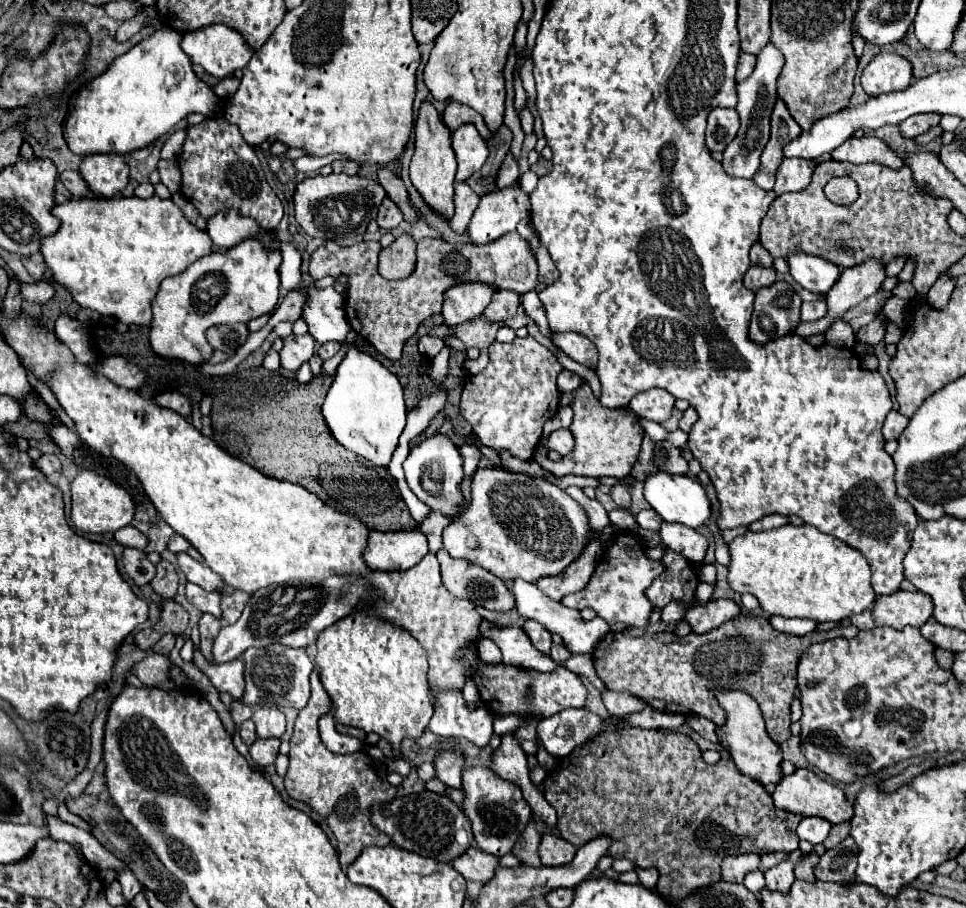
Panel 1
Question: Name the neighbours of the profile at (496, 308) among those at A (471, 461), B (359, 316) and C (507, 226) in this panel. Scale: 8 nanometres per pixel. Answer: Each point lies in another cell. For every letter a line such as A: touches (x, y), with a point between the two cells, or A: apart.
A: apart
B: touches (510, 290)
C: apart

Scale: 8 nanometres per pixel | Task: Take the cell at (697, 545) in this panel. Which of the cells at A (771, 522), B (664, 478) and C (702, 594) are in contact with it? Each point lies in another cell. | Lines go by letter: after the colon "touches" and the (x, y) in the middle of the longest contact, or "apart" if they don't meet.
A: apart
B: touches (679, 524)
C: apart

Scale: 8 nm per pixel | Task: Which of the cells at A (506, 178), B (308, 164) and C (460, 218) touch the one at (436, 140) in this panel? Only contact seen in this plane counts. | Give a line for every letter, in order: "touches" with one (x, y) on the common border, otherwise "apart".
A: apart
B: apart
C: touches (453, 200)

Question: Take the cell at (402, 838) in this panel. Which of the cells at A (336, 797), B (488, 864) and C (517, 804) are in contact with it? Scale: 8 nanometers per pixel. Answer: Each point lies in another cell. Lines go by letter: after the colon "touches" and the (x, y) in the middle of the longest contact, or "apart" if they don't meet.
A: touches (373, 824)
B: touches (462, 853)
C: touches (470, 826)

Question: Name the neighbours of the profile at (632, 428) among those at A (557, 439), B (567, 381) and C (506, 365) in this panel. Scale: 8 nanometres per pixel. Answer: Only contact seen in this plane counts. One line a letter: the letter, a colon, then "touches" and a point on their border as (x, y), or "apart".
A: touches (574, 442)
B: touches (577, 387)
C: touches (534, 449)

